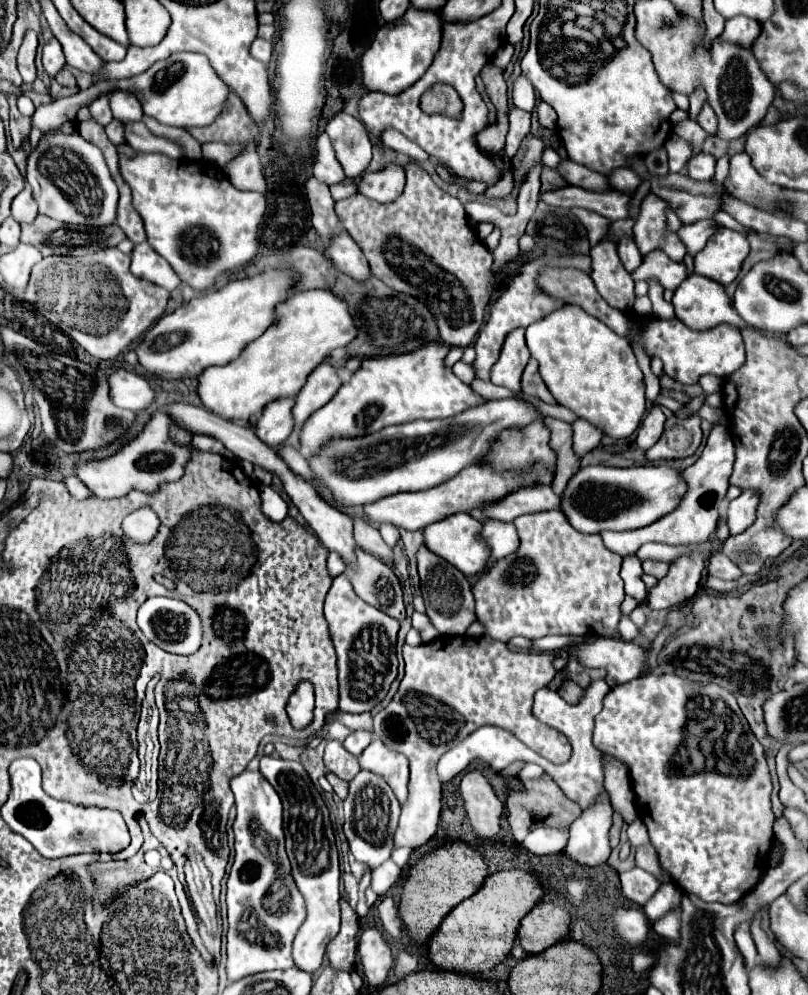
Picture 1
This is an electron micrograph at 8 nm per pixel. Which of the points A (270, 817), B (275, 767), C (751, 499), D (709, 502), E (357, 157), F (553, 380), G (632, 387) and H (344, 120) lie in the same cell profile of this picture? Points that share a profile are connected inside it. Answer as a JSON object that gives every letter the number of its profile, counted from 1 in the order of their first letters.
{"A":1,"B":2,"C":3,"D":4,"E":5,"F":6,"G":6,"H":5}

